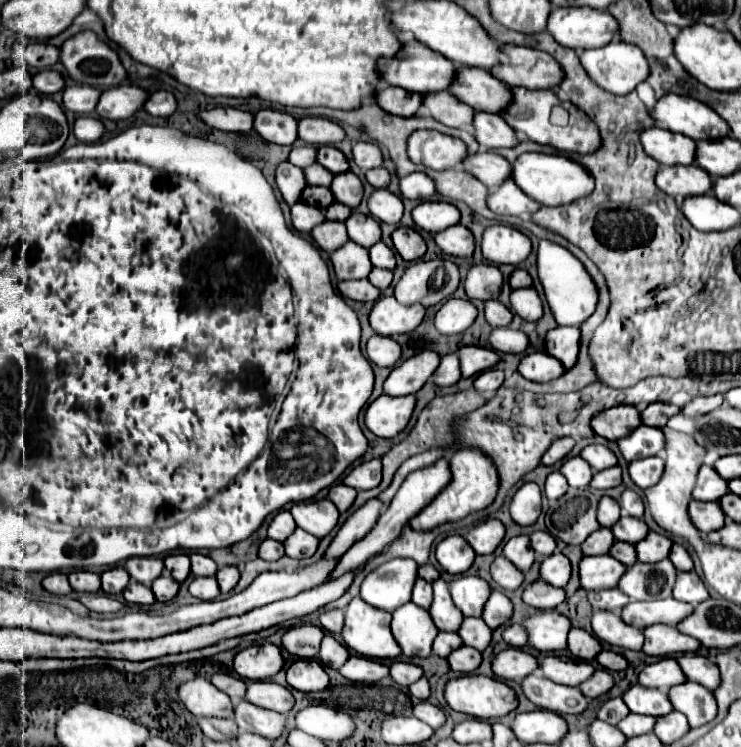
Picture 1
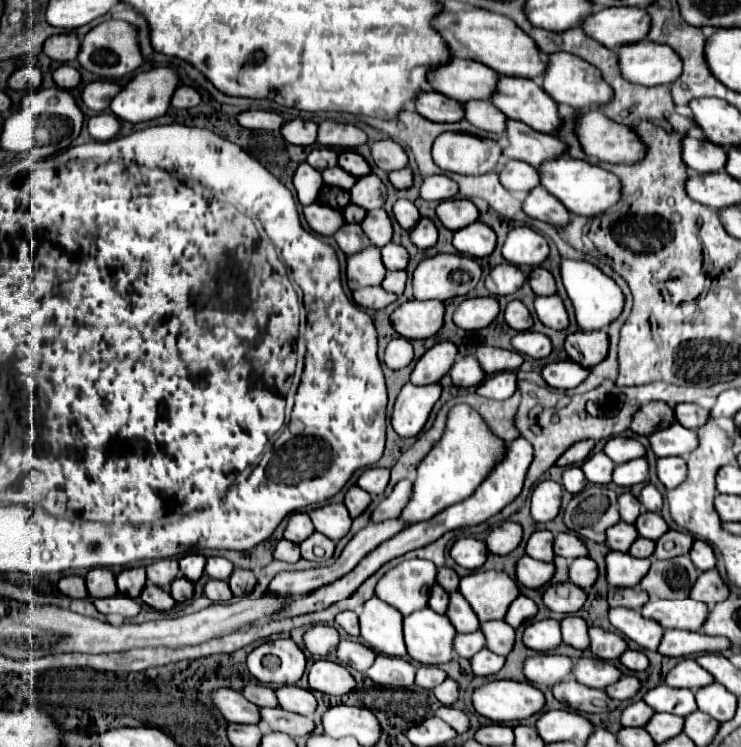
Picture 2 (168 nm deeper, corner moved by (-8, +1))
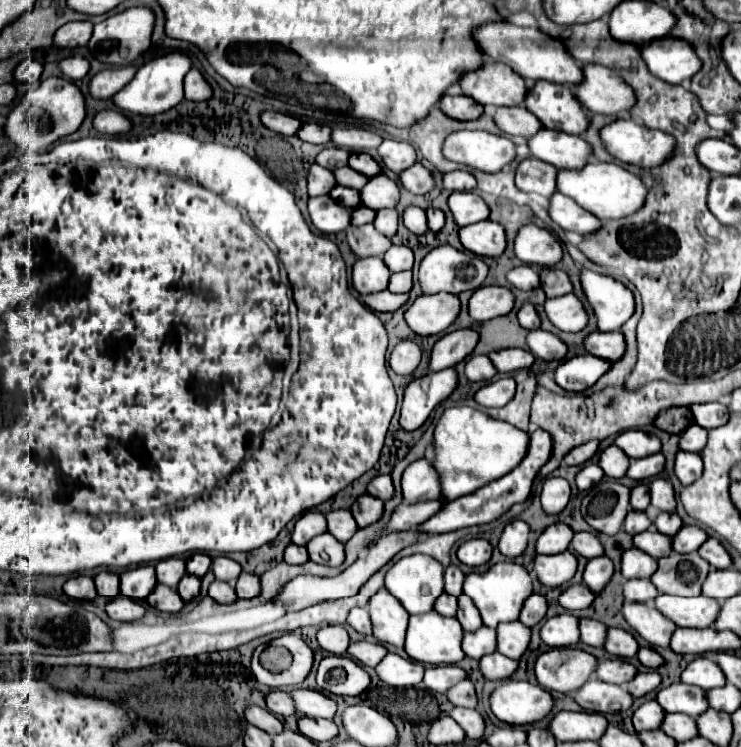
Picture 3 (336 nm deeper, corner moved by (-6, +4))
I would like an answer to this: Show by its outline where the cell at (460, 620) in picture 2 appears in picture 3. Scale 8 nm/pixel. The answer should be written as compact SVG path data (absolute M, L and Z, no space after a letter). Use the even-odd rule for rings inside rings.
M462 594L458 598L458 614L456 614L458 622L462 624L462 628L466 632L474 632L482 626L482 618L478 614L478 608L474 606L474 602L470 602L470 598L466 598L466 594Z

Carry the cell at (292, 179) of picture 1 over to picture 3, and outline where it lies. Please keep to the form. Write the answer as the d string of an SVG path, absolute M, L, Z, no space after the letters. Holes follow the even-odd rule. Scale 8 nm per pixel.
M312 164L310 174L308 174L308 194L310 196L324 196L330 194L330 190L336 186L336 178L330 170Z

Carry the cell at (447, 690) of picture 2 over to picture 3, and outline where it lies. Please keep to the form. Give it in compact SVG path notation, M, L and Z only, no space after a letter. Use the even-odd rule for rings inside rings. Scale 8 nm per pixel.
M470 680L460 682L458 686L450 688L446 692L446 696L454 706L464 706L464 708L476 708L478 706L478 696L476 696L474 684Z

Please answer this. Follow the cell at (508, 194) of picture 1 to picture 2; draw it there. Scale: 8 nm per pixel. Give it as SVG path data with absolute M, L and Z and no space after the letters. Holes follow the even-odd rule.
M542 187L530 189L528 197L522 201L522 211L528 217L540 219L554 227L562 227L570 219L568 209L564 209L564 205L560 205L560 201L556 201L552 195L548 195Z

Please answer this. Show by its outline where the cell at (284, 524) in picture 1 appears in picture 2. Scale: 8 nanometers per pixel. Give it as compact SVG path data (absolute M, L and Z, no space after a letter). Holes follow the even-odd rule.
M292 513L288 519L288 525L284 529L284 539L298 545L300 541L310 537L312 533L314 533L314 525L312 525L310 517L306 513Z

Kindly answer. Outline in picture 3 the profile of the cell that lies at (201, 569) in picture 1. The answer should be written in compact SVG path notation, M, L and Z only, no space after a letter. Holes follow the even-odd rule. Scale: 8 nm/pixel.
M220 556L220 558L214 558L214 564L212 564L212 570L218 570L216 578L220 582L228 582L228 584L236 584L240 572L242 572L242 566L238 566L238 562L226 558L226 556Z

